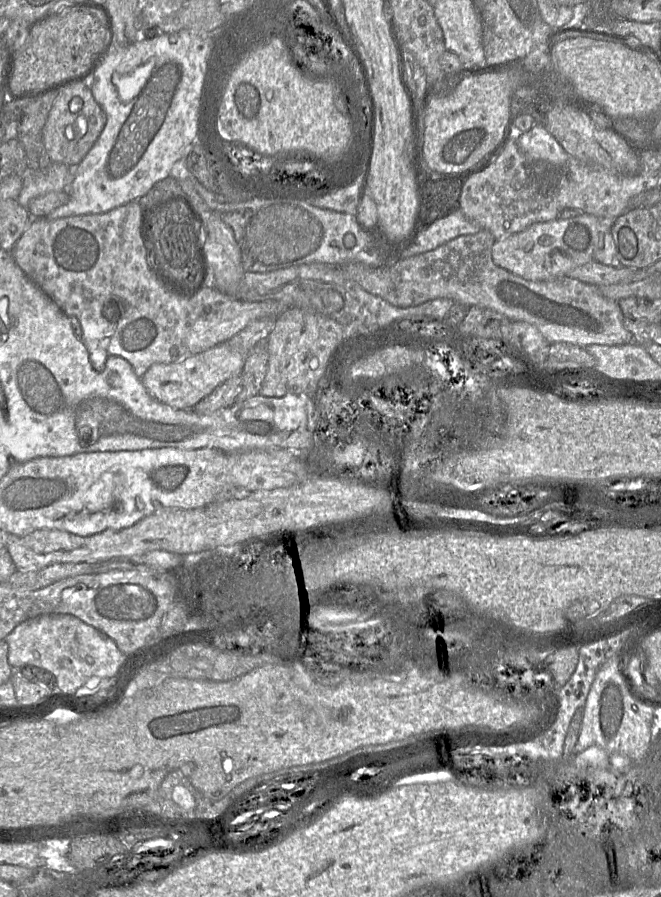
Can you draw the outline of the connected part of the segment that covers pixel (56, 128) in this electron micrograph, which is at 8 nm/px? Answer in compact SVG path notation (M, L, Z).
M93 75L85 82L73 83L59 90L43 128L43 142L52 163L76 167L94 146L105 123L106 114L93 97Z

